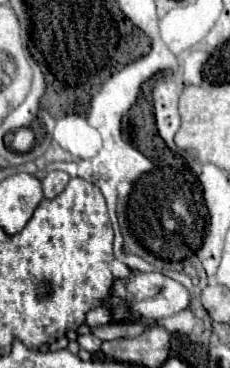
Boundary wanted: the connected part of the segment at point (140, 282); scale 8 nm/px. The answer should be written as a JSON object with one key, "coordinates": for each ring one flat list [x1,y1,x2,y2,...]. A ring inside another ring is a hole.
{"coordinates":[[130,270,130,274,126,278,114,280,112,294,120,296,142,318,154,320,154,322,160,320,160,318,174,316,174,314,182,312,184,308,188,308,188,304,190,304,188,290,180,282,168,278,168,276,160,274,160,272,138,272,138,270]]}

